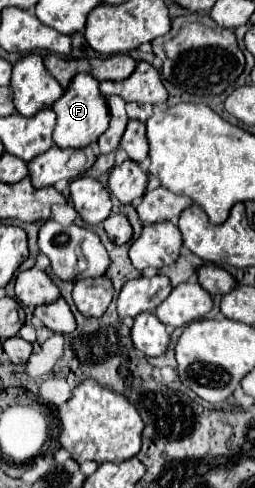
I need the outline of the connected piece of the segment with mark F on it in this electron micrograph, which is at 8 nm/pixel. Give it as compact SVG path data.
M91 73L75 75L71 85L65 89L63 97L59 97L59 101L55 101L53 111L57 113L57 125L53 131L53 141L61 149L65 149L65 147L71 147L71 149L87 147L93 141L97 141L99 135L109 125L107 101L99 91L99 81L95 77L91 77Z

